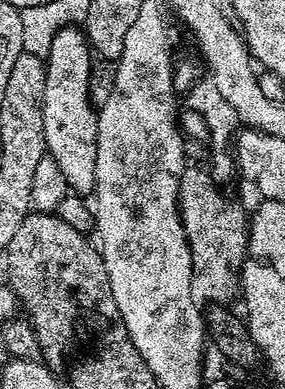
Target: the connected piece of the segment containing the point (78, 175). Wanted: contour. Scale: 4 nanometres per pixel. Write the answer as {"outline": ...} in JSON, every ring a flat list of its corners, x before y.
{"outline":[[81,27,59,28,45,54,46,77,42,117,48,155,60,166,64,182,71,193,89,197,96,186,96,142,98,141,98,112,90,103,88,74,92,49]]}

